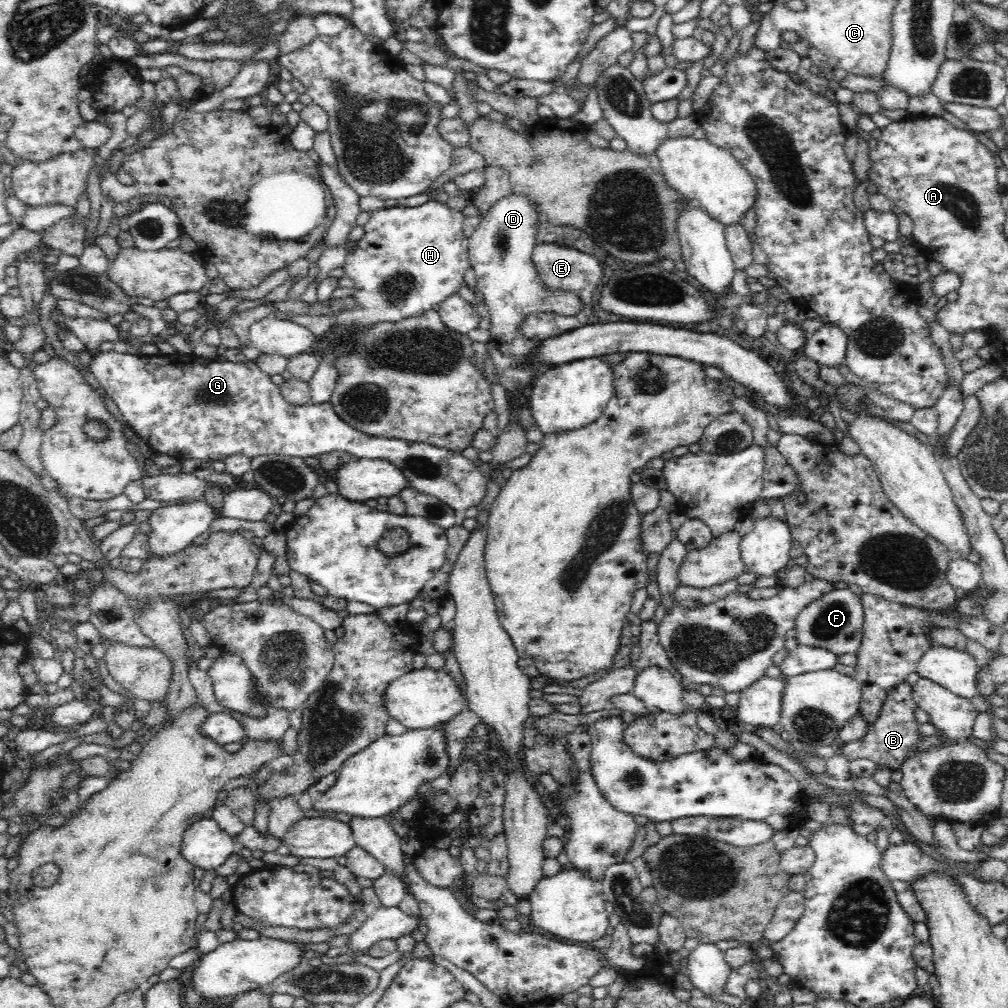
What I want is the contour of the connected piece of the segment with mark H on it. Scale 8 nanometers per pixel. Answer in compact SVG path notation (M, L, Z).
M432 196L426 203L415 207L402 207L395 203L371 213L370 221L364 226L364 236L357 241L355 249L346 253L342 273L354 282L355 300L353 309L340 311L333 319L335 328L353 326L368 328L380 322L398 322L410 316L420 316L432 310L448 296L456 294L464 283L465 274L470 266L469 238L462 231L465 216L460 211L436 201Z

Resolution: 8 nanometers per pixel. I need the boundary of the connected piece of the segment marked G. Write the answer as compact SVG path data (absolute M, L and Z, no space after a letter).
M100 351L96 356L92 358L92 361L88 365L89 371L97 378L98 383L105 392L110 395L110 398L117 404L120 412L122 412L122 420L126 422L126 425L130 426L134 433L141 438L155 453L167 454L176 460L180 459L192 459L192 460L204 460L204 461L226 461L230 456L242 455L252 460L258 456L264 454L278 454L280 456L296 456L300 458L318 457L322 454L330 452L348 452L353 458L368 458L370 460L388 460L391 464L394 464L397 468L402 470L404 477L408 479L410 487L422 492L426 495L434 496L440 499L448 507L455 510L456 513L462 515L464 511L478 507L483 498L486 495L486 489L488 479L482 475L482 472L470 461L468 458L464 458L461 453L448 450L448 448L438 448L430 444L414 443L404 440L388 439L386 437L374 437L368 436L364 432L359 432L358 429L354 429L350 424L347 424L345 420L342 420L336 411L332 408L330 402L311 405L295 405L289 403L283 396L278 387L270 379L270 375L262 372L262 369L254 361L245 362L231 362L231 361L219 361L202 359L189 356L187 354L181 354L176 352L174 354L158 354L153 356L148 355L132 355L129 353L118 353L116 351Z

